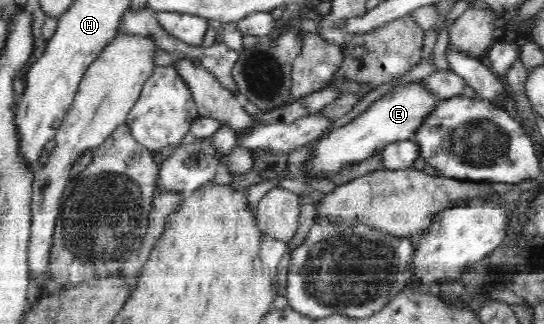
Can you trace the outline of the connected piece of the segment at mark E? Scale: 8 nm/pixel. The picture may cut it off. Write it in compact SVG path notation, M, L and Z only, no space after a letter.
M420 81L409 82L405 86L395 87L387 95L373 102L363 113L360 113L351 123L323 137L317 147L315 147L315 157L307 163L309 173L317 177L327 177L329 175L349 167L350 163L360 162L371 158L379 153L387 145L401 142L413 141L415 131L423 123L423 119L428 113L435 109L439 100L435 95L426 91L425 85L420 85Z

